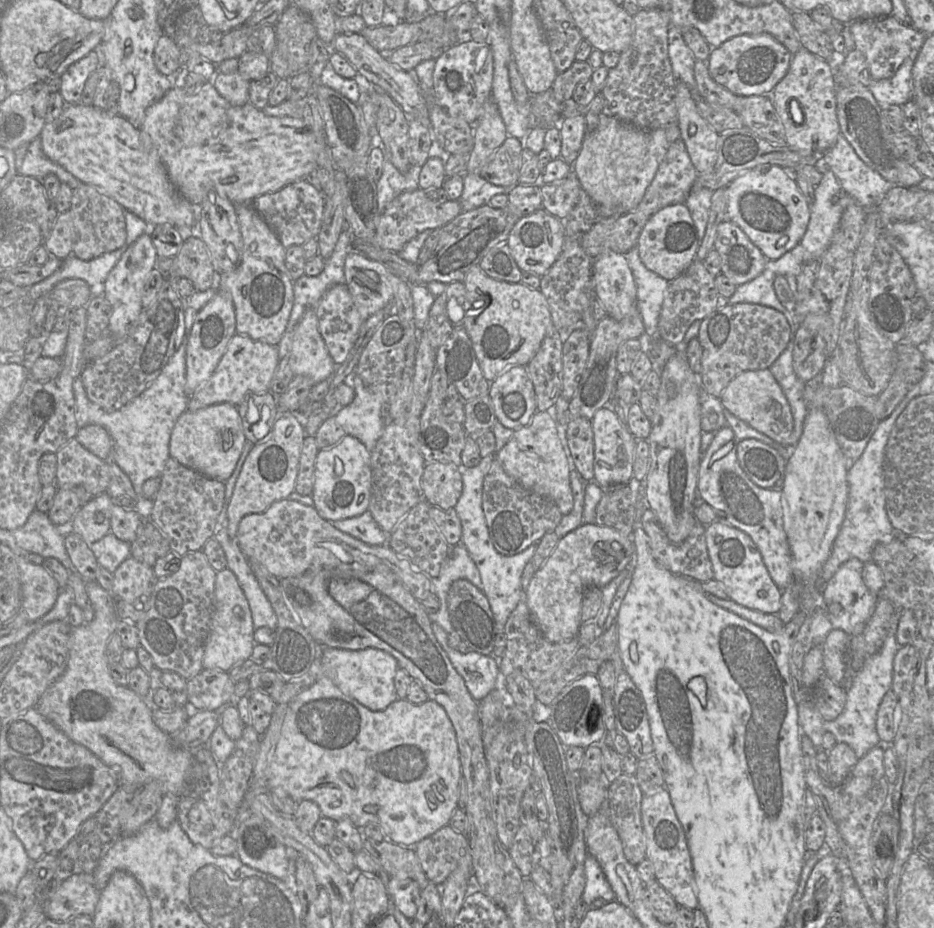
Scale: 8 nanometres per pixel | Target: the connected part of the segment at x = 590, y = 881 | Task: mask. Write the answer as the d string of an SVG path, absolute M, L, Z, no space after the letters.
M587 854L584 862L586 885L582 894L582 901L591 905L598 898L606 902L616 900L615 893L607 881L605 874L598 861Z

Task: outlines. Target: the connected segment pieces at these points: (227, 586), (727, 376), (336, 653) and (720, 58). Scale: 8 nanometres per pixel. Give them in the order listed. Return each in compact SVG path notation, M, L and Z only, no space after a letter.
M225 568L216 573L213 614L202 658L203 669L229 672L235 665L250 659L255 645L254 626L247 599L234 573Z
M752 303L728 304L701 320L697 339L702 347L700 379L707 393L720 397L739 373L769 368L789 343L791 328L774 308Z
M318 645L318 655L309 671L296 680L302 680L304 690L318 679L327 677L343 694L376 712L386 709L398 699L394 686L394 677L398 668L397 660L379 649L346 650Z
M768 33L741 34L734 36L719 47L712 48L707 65L713 80L738 96L762 96L770 95L775 86L788 72L793 55Z

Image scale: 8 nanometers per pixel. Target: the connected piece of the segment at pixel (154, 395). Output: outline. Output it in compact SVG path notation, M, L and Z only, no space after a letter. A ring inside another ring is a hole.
M218 275L215 286L206 291L194 291L191 294L188 307L185 309L184 336L180 347L178 347L175 353L170 357L157 378L151 384L149 384L141 394L120 409L112 412L104 411L88 399L80 377L75 379L73 382L73 392L75 397L75 419L78 427L82 428L90 424L96 424L104 427L108 431L113 441L111 460L114 461L128 476L137 497L144 497L142 494L143 484L149 479L160 477L165 468L167 460L170 458L169 443L172 430L177 419L183 412L187 410L189 398L192 394L187 391L186 387L186 347L190 336L190 331L196 315L217 293Z

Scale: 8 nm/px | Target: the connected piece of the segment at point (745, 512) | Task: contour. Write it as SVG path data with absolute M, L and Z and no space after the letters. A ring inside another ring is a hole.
M731 427L717 430L702 454L697 493L716 513L717 520L745 532L756 544L776 586L783 591L793 581L792 556L784 528L782 490L764 489L754 484L741 469L736 453L736 439Z

